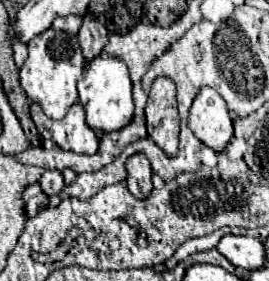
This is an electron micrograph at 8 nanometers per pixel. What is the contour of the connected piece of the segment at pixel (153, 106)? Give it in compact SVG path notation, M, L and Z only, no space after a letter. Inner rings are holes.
M158 77L152 83L146 103L146 123L148 137L166 153L178 153L178 135L180 135L180 117L176 111L176 85L168 77Z

